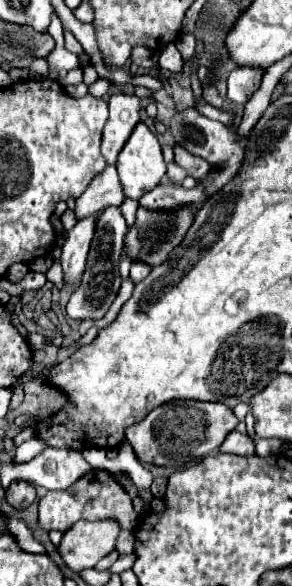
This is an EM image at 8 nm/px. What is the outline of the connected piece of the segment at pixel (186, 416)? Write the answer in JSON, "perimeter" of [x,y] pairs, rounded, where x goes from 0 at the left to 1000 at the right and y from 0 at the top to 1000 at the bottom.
{"perimeter":[[[596,683],[527,696],[479,724],[432,734],[432,751],[452,758],[466,782],[486,792],[534,795],[651,795],[719,771],[747,768],[767,747],[808,730],[815,713],[795,696],[753,686]]]}

